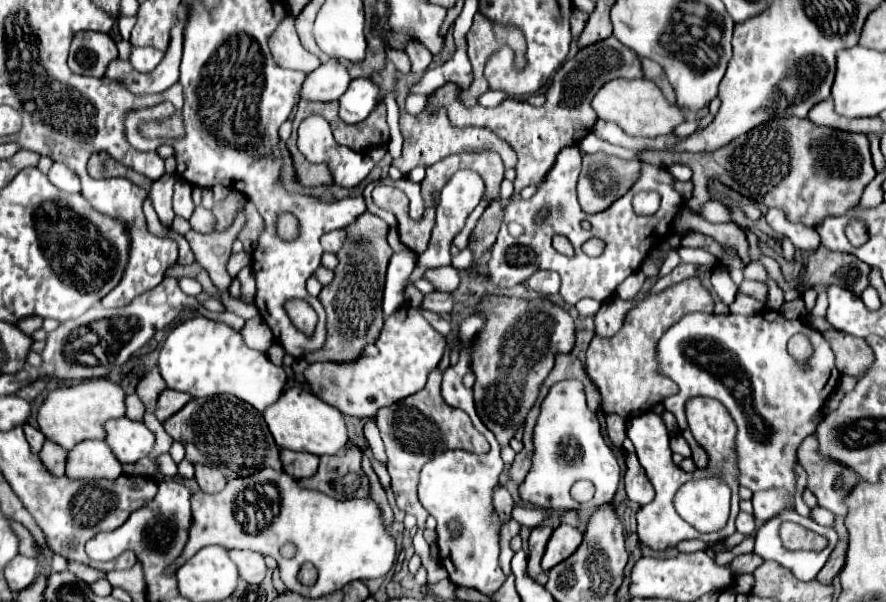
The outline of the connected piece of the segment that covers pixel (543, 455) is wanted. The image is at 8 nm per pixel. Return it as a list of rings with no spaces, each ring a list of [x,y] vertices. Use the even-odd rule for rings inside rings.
[[[564,380],[554,384],[542,402],[540,416],[534,426],[532,468],[520,484],[520,496],[524,502],[538,508],[580,510],[584,504],[578,504],[570,496],[570,488],[578,480],[590,480],[596,486],[594,508],[600,508],[612,502],[618,490],[620,466],[614,452],[602,438],[598,416],[586,406],[582,384],[578,380]]]

